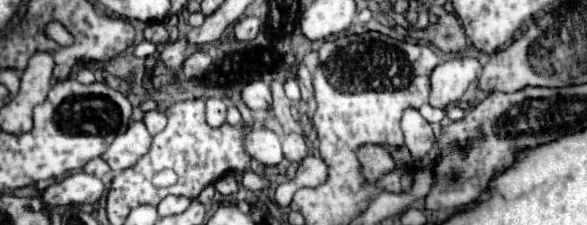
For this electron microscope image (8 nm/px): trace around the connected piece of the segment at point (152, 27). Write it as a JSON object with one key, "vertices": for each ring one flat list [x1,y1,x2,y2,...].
{"vertices":[[149,23,147,29,145,29,145,39,155,43,155,45,161,45,161,43,167,43,169,41,169,35,167,35,167,29,163,23]]}

